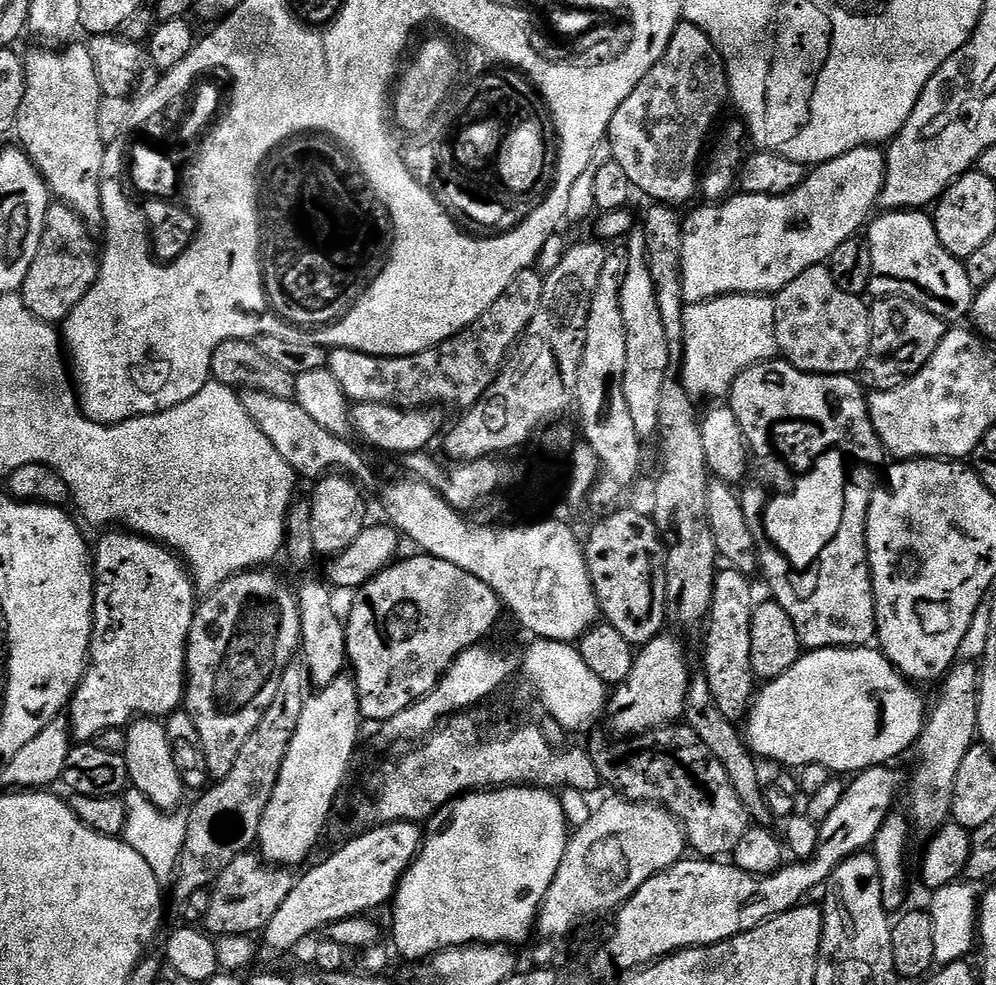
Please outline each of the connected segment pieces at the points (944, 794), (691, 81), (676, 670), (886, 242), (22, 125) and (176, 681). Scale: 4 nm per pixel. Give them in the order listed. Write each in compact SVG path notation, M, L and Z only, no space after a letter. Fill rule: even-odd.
M972 662L957 663L943 677L940 686L940 697L933 708L931 705L918 741L920 761L916 764L916 785L912 788L911 823L914 828L916 823L917 830L925 834L936 832L949 823L956 771L978 736L980 668Z
M682 22L674 30L662 58L634 86L630 98L614 110L614 118L610 118L607 138L613 151L612 159L626 170L626 178L630 178L633 189L644 196L649 196L649 201L681 206L692 195L697 195L702 184L702 161L706 156L704 143L720 116L720 111L730 100L728 90L728 70L724 66L724 59L720 51L710 42L710 38L701 28L693 24Z
M669 634L655 636L635 653L628 677L618 685L606 704L608 724L620 738L638 736L651 728L663 728L684 715L684 703L688 697L688 660L684 648Z
M888 210L880 215L884 216L877 215L866 228L875 291L880 294L925 292L936 299L923 301L930 314L945 322L963 321L960 319L971 313L974 289L961 257L951 256L946 246L942 246L935 219L924 210Z
M69 43L62 46L58 52L54 52L53 47L40 46L44 48L36 48L32 53L27 53L24 69L26 70L26 98L22 98L22 106L18 110L18 118L16 119L15 135L20 135L18 140L19 147L23 148L28 156L37 164L37 168L44 175L44 180L48 183L48 191L59 203L69 204L77 213L86 219L89 225L100 226L104 223L104 211L100 208L100 186L102 174L102 162L104 161L104 149L106 141L102 138L100 127L98 126L98 118L100 117L100 83L98 82L98 74L94 66L94 58L92 57L91 47L87 43L76 44Z
M105 532L94 544L96 594L90 659L66 709L70 735L76 744L95 741L102 730L127 729L137 717L167 718L183 705L188 635L198 607L198 589L192 574L172 549L135 532Z

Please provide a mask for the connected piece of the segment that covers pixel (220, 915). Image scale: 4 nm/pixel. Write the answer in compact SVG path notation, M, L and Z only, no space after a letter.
M255 851L242 853L233 864L226 866L226 870L222 870L218 883L211 889L210 910L202 921L203 927L216 938L263 933L270 918L278 914L278 906L286 902L286 894L290 894L296 885L297 877L288 872L291 871L287 867L270 866Z

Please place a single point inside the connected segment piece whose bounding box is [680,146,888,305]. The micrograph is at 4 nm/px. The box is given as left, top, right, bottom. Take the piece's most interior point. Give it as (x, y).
(742, 244)

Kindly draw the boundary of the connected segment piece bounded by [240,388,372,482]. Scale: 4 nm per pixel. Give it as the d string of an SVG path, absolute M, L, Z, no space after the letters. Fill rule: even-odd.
M246 388L240 392L240 401L242 406L246 406L246 414L250 414L254 426L258 426L258 430L270 438L270 446L274 446L274 450L286 458L297 477L319 478L339 470L360 482L371 478L372 468L367 458L351 444L351 439L330 434L330 430L322 430L322 426L318 426L318 422L314 422L314 418L310 418L310 414L306 414L306 410L302 410L295 399L274 398L265 392Z

